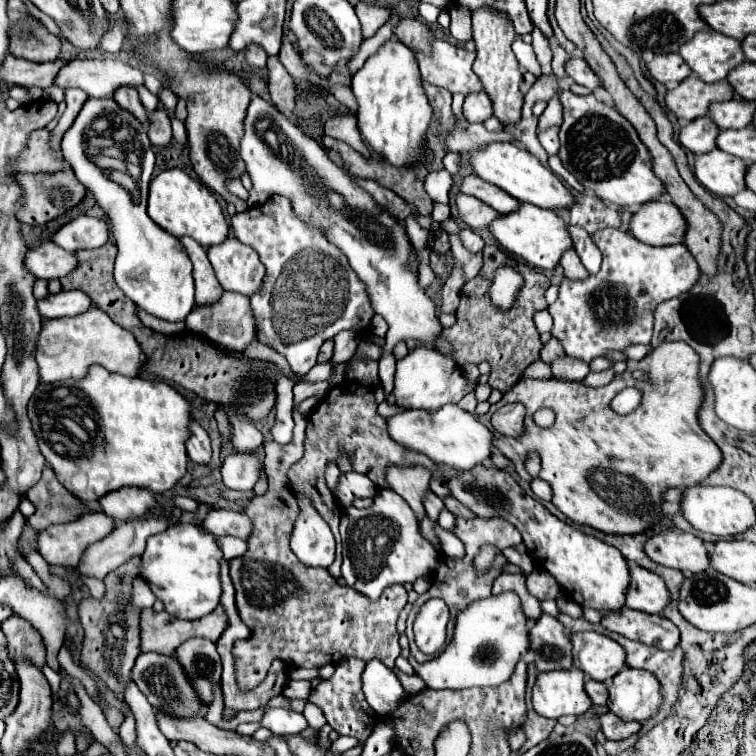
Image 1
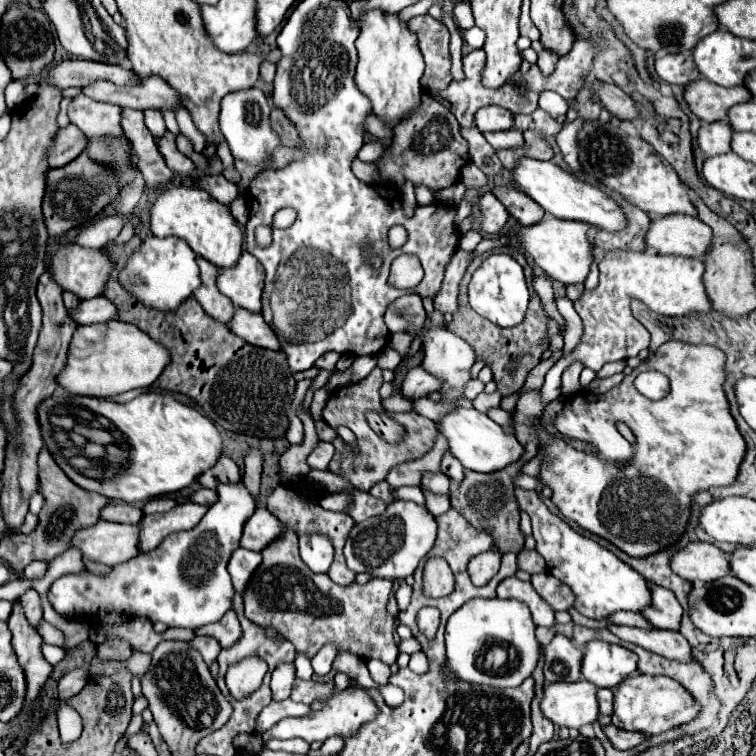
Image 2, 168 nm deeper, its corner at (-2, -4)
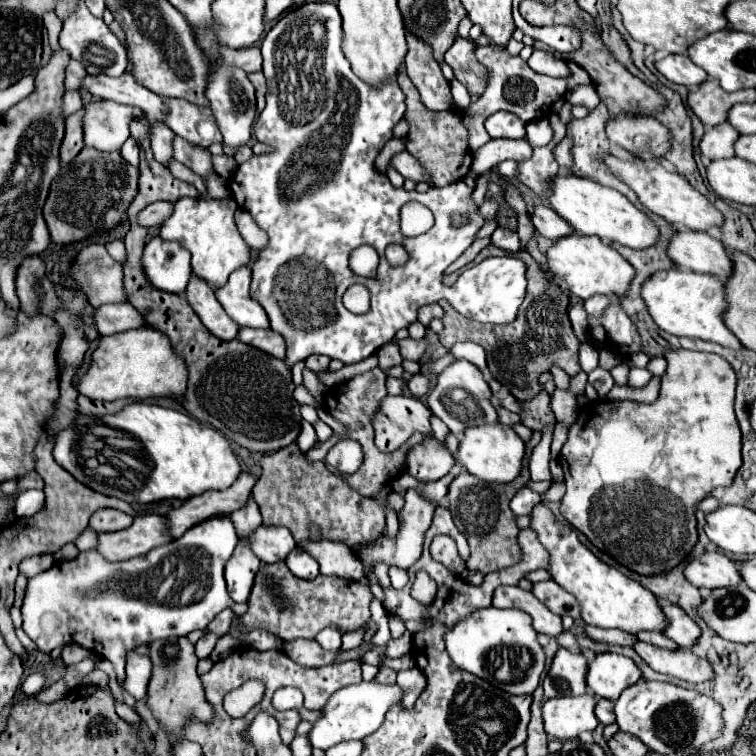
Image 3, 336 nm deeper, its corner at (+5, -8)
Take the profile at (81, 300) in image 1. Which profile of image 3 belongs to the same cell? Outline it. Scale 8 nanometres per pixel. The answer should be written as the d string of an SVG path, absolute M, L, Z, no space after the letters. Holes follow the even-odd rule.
M123 302L123 304L101 306L95 314L95 324L101 336L111 336L133 328L143 328L145 320L129 302Z

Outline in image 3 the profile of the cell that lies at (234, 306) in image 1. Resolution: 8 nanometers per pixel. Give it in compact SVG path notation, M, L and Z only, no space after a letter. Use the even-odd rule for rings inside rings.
M241 328L239 330L239 336L237 336L241 342L245 344L251 344L275 358L285 358L285 340L281 334L273 332L273 330L261 330L261 328Z

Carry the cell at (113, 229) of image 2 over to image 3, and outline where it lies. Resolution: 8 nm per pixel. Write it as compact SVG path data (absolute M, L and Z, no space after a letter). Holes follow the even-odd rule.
M153 202L139 214L139 224L145 228L161 228L173 214L173 202Z

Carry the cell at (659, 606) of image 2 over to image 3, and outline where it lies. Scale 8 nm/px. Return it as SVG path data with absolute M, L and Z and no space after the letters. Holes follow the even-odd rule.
M663 600L661 606L669 620L669 628L665 630L665 636L675 640L681 648L691 648L693 644L697 644L701 636L701 628L679 606L669 604L667 600Z

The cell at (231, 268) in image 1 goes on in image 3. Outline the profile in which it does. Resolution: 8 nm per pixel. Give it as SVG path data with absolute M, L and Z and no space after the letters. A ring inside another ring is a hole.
M239 268L233 272L225 286L215 290L217 300L225 308L225 312L239 324L249 328L269 328L269 318L261 304L251 298L251 268Z

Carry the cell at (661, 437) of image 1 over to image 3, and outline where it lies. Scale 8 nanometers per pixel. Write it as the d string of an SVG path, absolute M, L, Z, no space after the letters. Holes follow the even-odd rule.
M669 350L665 354L667 360L667 372L661 378L661 390L659 390L659 398L653 404L639 404L635 401L616 401L616 400L600 400L587 404L587 408L581 410L581 416L577 418L577 422L571 426L569 430L569 438L563 444L561 450L561 462L563 462L563 472L565 472L565 484L567 484L567 492L561 500L561 514L577 528L581 530L599 550L603 550L605 554L613 556L615 560L619 560L621 566L643 574L643 576L657 576L657 574L665 574L669 570L673 570L675 566L679 566L693 550L693 546L699 540L697 534L697 518L695 518L695 504L701 502L705 496L709 496L715 488L719 486L729 486L733 484L733 478L741 466L741 432L739 432L739 424L735 418L735 410L733 410L733 400L735 400L735 372L731 368L731 364L727 360L723 360L717 354L705 354L705 352L691 352L691 350Z

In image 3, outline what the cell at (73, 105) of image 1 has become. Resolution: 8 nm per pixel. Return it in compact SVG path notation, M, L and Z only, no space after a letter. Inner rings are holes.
M111 100L91 102L85 106L85 146L101 152L115 152L129 138L129 124L143 116L133 106L121 106Z

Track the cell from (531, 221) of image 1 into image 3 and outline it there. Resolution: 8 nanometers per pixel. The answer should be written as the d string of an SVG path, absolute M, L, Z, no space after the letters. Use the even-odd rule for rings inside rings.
M571 234L553 244L547 252L547 272L551 278L563 278L569 290L587 300L595 294L603 296L625 296L629 292L631 280L635 278L635 268L609 244L597 236Z

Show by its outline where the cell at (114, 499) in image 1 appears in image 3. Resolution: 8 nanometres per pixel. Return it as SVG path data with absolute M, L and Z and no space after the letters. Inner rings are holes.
M103 508L103 510L97 510L91 520L89 520L89 526L95 530L95 532L117 532L117 530L125 530L129 528L133 522L133 516L125 514L125 512L119 512L119 510L111 510L111 508Z

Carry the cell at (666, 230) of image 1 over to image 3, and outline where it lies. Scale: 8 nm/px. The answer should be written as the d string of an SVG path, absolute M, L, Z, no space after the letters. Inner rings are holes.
M675 232L675 236L669 242L667 254L675 264L693 272L713 274L721 282L727 282L733 272L733 260L727 254L725 246L707 232Z

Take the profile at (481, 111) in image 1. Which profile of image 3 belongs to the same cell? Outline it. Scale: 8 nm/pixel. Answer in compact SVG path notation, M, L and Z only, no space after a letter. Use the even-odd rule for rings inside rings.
M497 112L489 116L485 128L491 138L525 138L525 122L509 112Z

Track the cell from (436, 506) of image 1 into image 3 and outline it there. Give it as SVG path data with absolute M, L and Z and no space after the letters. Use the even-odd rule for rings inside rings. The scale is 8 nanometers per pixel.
M433 434L415 444L407 454L407 472L421 480L431 482L443 478L455 464L455 458L447 450L445 442L439 442Z

